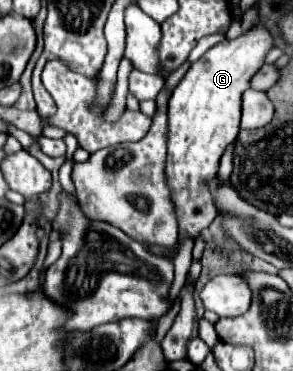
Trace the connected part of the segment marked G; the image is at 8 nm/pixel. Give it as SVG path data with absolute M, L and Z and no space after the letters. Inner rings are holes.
M256 23L236 39L224 39L206 51L184 75L168 101L168 159L166 177L176 205L180 235L196 237L214 217L216 207L204 181L214 179L224 149L240 131L242 93L250 89L250 79L264 65L266 53L274 47L272 33Z

